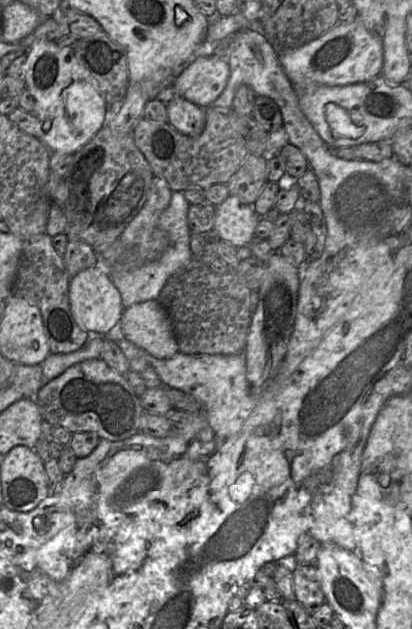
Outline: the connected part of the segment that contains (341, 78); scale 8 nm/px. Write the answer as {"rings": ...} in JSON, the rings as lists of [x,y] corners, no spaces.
{"rings":[[[360,18],[349,23],[338,23],[321,37],[300,47],[277,50],[279,61],[288,79],[299,91],[306,86],[344,86],[369,81],[381,75],[383,43]]]}

